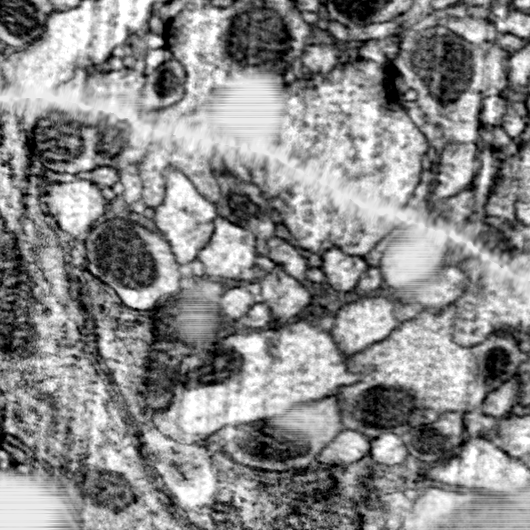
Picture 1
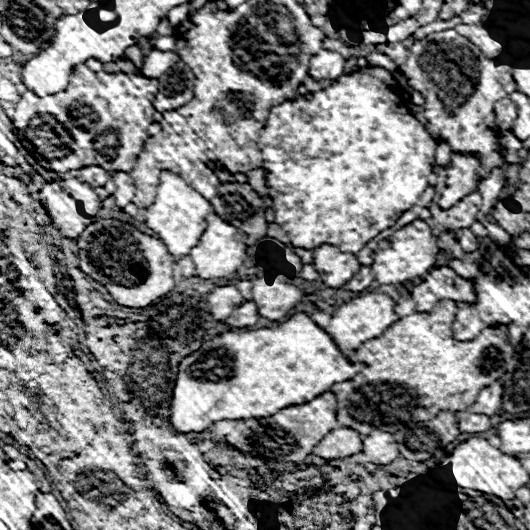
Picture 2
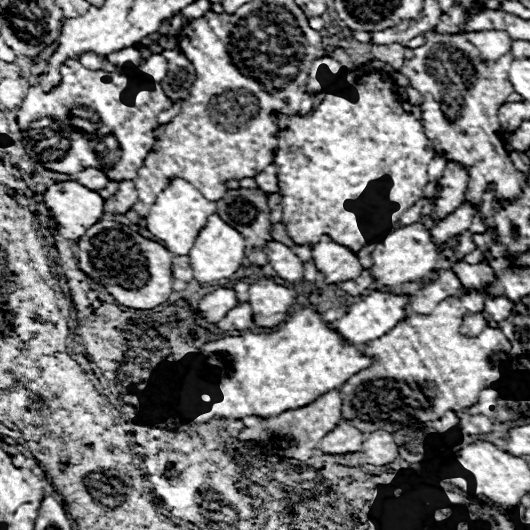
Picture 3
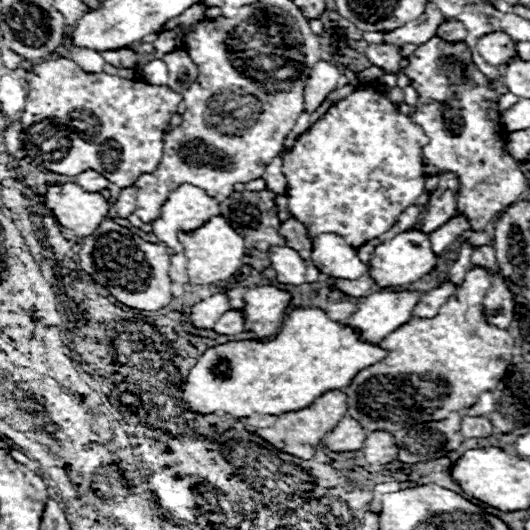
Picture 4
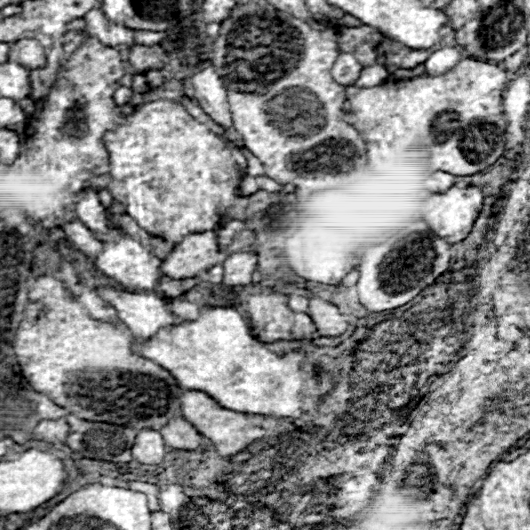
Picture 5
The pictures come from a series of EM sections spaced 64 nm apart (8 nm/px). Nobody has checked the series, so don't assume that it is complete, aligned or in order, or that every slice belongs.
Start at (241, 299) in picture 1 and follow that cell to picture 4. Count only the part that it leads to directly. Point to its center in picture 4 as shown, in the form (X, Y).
(206, 314)

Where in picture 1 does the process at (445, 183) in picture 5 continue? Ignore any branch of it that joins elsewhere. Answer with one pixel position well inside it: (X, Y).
(103, 176)

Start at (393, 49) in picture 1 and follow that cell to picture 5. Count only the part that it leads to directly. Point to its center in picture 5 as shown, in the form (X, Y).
(145, 59)

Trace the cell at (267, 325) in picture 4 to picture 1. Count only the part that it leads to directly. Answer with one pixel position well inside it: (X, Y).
(281, 292)

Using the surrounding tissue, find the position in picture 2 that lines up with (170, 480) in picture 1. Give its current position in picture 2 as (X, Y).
(162, 477)

